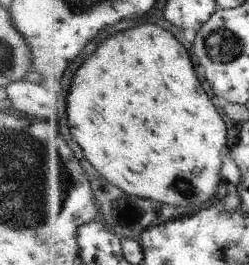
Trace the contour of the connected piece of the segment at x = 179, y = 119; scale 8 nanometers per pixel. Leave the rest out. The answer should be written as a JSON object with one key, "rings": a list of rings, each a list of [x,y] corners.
{"rings":[[[143,24],[143,26],[137,26],[137,28],[131,28],[131,30],[125,30],[113,38],[109,38],[107,42],[103,42],[99,46],[99,50],[83,64],[83,70],[79,70],[79,74],[75,76],[75,79],[67,82],[69,88],[67,88],[67,96],[64,96],[64,100],[67,100],[67,104],[64,104],[65,110],[64,116],[67,116],[67,122],[75,134],[75,140],[83,146],[87,158],[93,162],[93,166],[107,178],[111,180],[111,183],[115,182],[119,188],[123,188],[127,194],[133,194],[133,196],[139,196],[139,198],[151,198],[151,200],[159,200],[163,205],[170,205],[181,209],[189,214],[197,215],[203,211],[203,206],[207,206],[219,192],[221,184],[226,182],[223,178],[223,152],[232,152],[229,147],[229,126],[223,118],[223,114],[219,112],[219,108],[215,106],[212,96],[207,94],[207,90],[201,86],[199,82],[199,74],[193,66],[193,58],[189,54],[189,50],[185,48],[185,44],[181,44],[169,30],[157,26],[157,24]]]}

